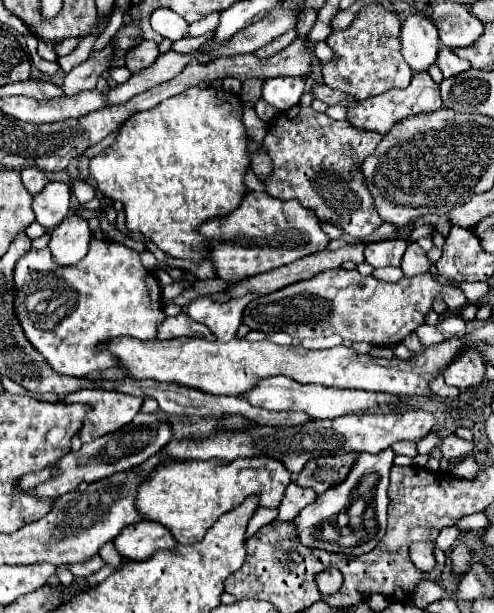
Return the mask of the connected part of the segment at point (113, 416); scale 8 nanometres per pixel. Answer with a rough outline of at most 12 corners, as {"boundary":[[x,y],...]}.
{"boundary":[[81,389],[65,403],[89,403],[83,443],[129,425],[143,397]]}

